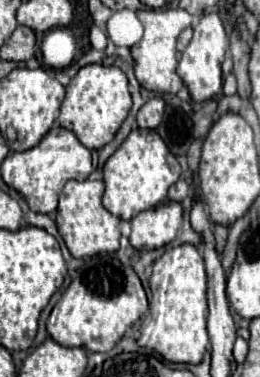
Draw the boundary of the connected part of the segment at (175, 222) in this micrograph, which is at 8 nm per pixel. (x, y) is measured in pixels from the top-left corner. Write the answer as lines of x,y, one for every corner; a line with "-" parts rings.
166,202
156,208
144,210
130,220
132,234
130,244
140,250
156,250
172,242
182,226
182,204

